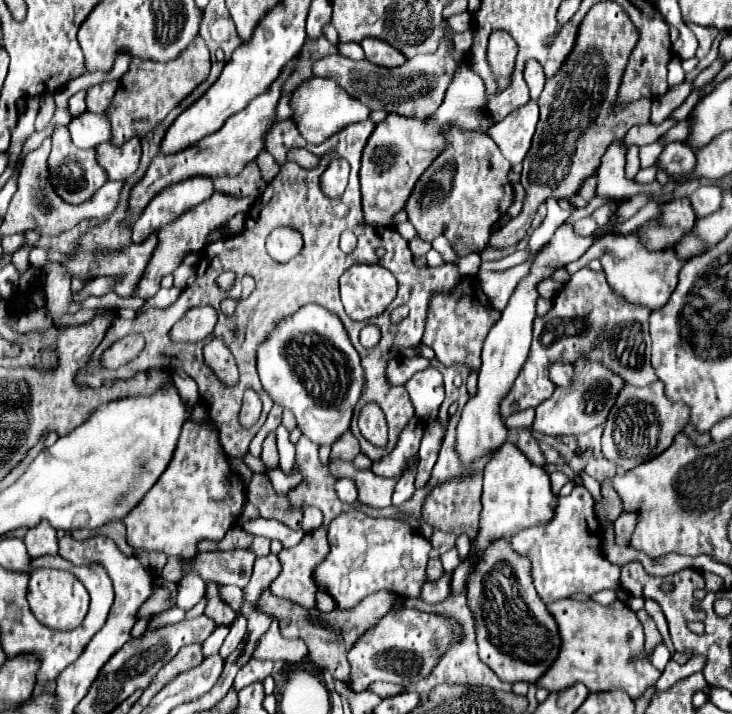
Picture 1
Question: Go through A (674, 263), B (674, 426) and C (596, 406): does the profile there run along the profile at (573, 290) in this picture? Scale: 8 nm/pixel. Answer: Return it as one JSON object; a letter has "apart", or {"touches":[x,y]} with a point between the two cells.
{"A":{"touches":[621,296]},"B":{"touches":[641,386]},"C":{"touches":[603,365]}}

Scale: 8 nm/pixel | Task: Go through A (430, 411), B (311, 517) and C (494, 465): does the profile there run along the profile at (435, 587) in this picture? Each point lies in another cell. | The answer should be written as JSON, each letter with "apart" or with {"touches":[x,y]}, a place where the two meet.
{"A":"apart","B":"apart","C":{"touches":[449,584]}}

